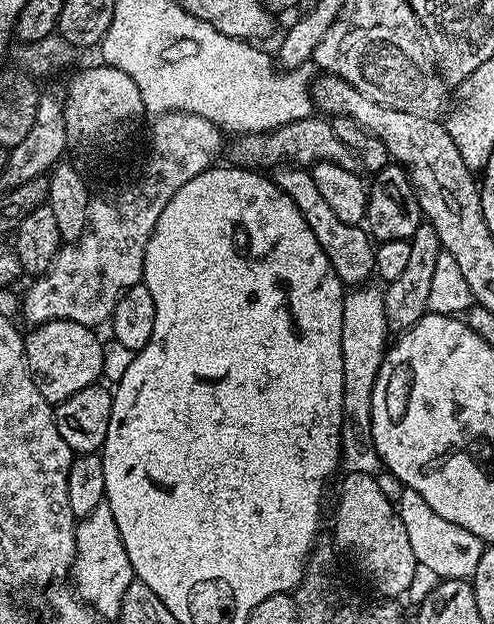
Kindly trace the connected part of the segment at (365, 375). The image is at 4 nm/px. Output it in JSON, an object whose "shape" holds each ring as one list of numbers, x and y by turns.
{"shape":[[356,286,344,297,342,306,342,378,344,379,344,429,340,432,340,455,344,472,376,474,381,471,380,455,372,437,372,399,374,382,384,361,384,353,390,344,390,329,384,305,384,288]]}

